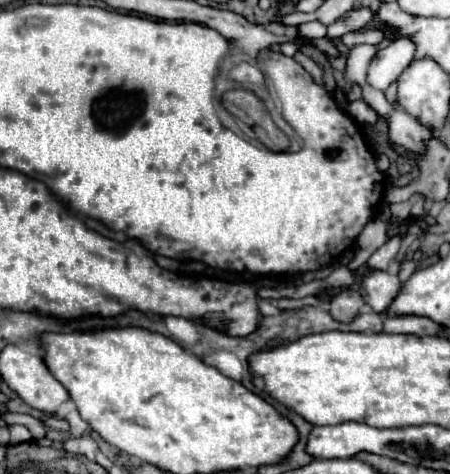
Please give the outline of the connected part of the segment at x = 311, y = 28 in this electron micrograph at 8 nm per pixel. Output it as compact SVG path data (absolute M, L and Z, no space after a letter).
M313 21L313 23L303 23L303 25L299 27L299 33L301 33L303 37L315 39L315 37L323 37L323 35L326 35L327 27L323 25L323 23L319 23L319 21Z

